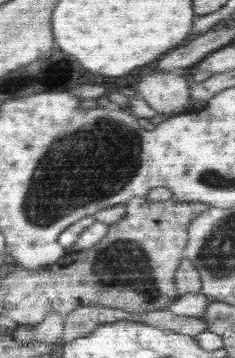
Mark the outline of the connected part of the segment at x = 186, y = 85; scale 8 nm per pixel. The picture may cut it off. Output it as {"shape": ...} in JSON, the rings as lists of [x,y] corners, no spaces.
{"shape":[[[185,71],[143,73],[135,91],[149,104],[149,107],[161,113],[161,115],[176,115],[193,110],[190,101],[191,82],[187,81]]]}

